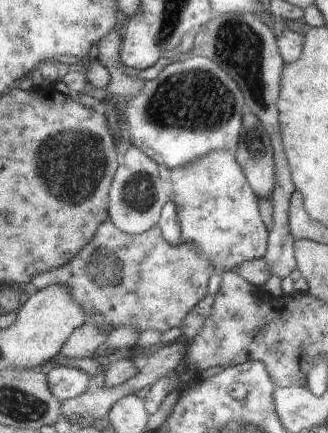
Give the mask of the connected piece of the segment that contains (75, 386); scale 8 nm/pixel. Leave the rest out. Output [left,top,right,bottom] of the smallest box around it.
[48,365,93,402]

